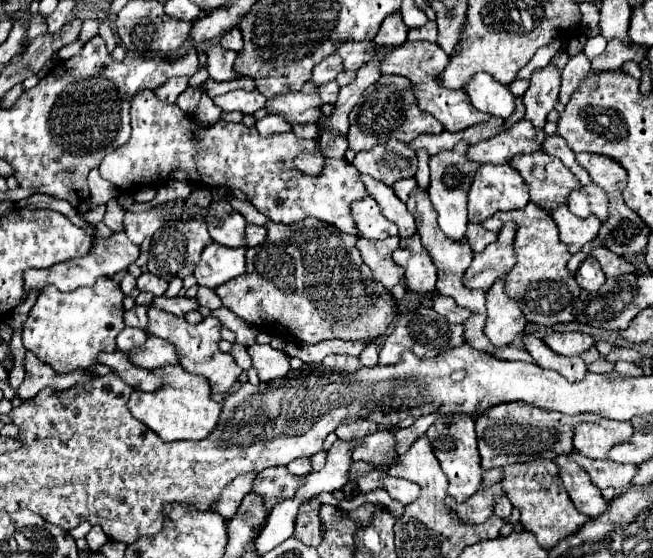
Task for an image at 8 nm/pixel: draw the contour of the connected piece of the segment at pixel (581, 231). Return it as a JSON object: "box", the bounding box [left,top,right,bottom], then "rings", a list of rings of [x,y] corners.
{"box":[551,205,601,253],"rings":[[[565,205],[557,207],[551,215],[559,227],[561,241],[567,243],[567,249],[571,253],[579,253],[581,247],[585,243],[589,243],[601,227],[597,217],[587,217],[585,221],[581,221],[579,217],[573,217],[573,213],[569,213],[569,209]]]}

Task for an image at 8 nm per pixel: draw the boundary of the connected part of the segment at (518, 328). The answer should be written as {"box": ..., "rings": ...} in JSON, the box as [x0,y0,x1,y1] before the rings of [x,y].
{"box":[485,279,527,347],"rings":[[[503,279],[493,285],[493,291],[487,293],[487,323],[485,335],[495,347],[507,347],[513,339],[523,333],[527,321],[517,305],[517,301],[505,297]]]}

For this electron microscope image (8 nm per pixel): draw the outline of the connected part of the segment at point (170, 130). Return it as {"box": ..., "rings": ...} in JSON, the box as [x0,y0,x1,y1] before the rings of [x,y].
{"box":[99,91,367,235],"rings":[[[141,91],[133,97],[131,127],[133,127],[131,139],[125,145],[121,145],[119,149],[115,149],[111,155],[107,155],[99,165],[101,177],[115,183],[117,189],[121,189],[121,191],[133,191],[141,185],[157,185],[157,183],[169,179],[171,173],[185,171],[187,181],[195,183],[199,187],[207,187],[207,189],[223,187],[227,191],[239,189],[271,221],[289,225],[289,223],[297,223],[307,217],[315,217],[315,219],[335,225],[343,233],[357,235],[357,229],[353,229],[353,219],[349,215],[349,205],[367,195],[365,187],[359,181],[357,169],[345,159],[327,159],[321,175],[315,177],[315,175],[301,173],[293,165],[295,155],[299,155],[303,151],[309,153],[315,149],[313,139],[299,139],[291,131],[279,133],[273,137],[261,137],[255,127],[249,129],[243,123],[227,123],[227,121],[219,121],[215,125],[205,127],[205,125],[195,123],[195,119],[191,115],[185,115],[181,109],[177,109],[177,105],[167,105],[167,103],[159,101],[153,91]]]}

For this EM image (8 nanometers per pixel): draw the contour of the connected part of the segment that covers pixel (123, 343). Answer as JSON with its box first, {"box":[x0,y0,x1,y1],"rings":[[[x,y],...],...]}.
{"box":[117,327,147,351],"rings":[[[125,327],[119,335],[117,335],[117,347],[121,351],[129,351],[137,345],[143,345],[147,339],[147,333],[143,333],[141,329],[135,329],[135,327]]]}

